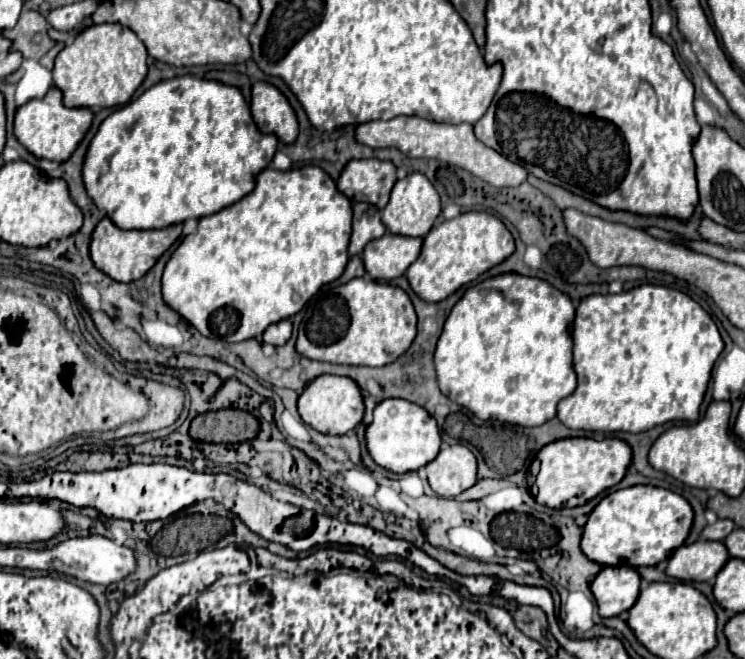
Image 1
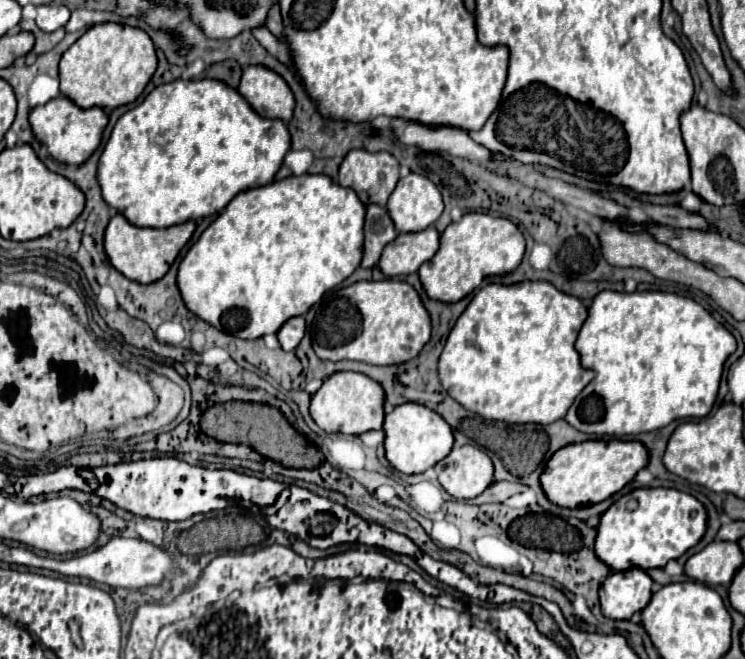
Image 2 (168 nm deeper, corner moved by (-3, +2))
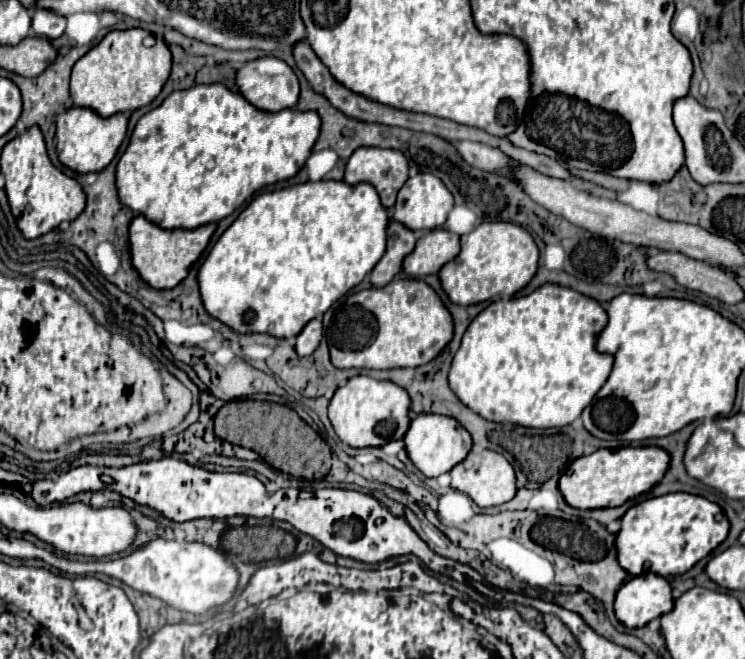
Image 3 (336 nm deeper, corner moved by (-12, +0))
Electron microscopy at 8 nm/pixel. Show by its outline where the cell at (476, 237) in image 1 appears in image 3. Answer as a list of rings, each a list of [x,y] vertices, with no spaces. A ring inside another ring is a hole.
[[[484,221],[472,233],[460,237],[460,253],[440,269],[444,293],[456,305],[474,305],[502,295],[514,295],[534,277],[538,247],[532,235],[520,225],[506,221]]]

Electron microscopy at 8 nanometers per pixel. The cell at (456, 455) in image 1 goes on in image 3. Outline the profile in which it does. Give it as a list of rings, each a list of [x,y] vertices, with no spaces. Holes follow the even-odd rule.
[[[484,449],[482,453],[470,451],[464,461],[460,461],[452,471],[452,487],[466,493],[478,507],[492,507],[510,501],[516,495],[516,475],[512,465],[496,451]]]

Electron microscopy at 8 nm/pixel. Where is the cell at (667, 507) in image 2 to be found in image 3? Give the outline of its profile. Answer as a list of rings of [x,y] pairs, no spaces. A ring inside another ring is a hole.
[[[666,493],[630,507],[620,519],[616,551],[620,567],[630,575],[682,575],[716,549],[728,535],[728,519],[716,503],[690,493]]]

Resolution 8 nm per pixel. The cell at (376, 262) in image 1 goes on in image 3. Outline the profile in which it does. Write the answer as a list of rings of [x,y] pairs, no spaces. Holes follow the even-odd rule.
[[[432,229],[416,241],[416,247],[404,257],[404,273],[410,277],[424,277],[438,273],[440,267],[452,261],[460,251],[460,237],[446,229]]]

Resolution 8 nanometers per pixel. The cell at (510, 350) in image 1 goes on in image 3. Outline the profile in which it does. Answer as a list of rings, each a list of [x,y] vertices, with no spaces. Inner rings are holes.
[[[546,283],[524,297],[502,297],[490,303],[466,329],[448,373],[450,389],[474,413],[496,423],[548,429],[570,425],[594,399],[612,371],[612,357],[596,351],[594,343],[606,325],[602,305],[574,289]]]

